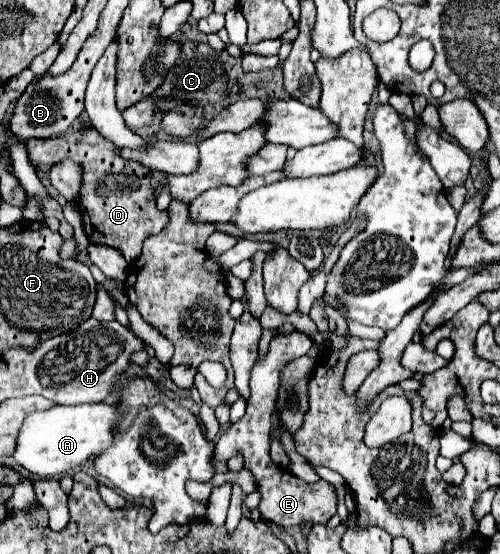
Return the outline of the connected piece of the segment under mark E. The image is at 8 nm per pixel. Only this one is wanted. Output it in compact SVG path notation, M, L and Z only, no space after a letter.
M294 332L288 336L276 336L270 342L268 354L264 358L258 358L252 376L250 376L250 398L246 406L246 414L230 424L230 428L218 438L216 450L214 450L214 461L228 461L232 456L242 456L244 458L244 468L252 472L256 478L256 490L260 494L260 518L268 524L280 526L280 528L290 528L290 526L302 526L302 524L326 524L338 508L338 496L334 488L326 480L318 480L314 484L308 484L288 470L276 466L270 460L270 432L272 432L272 412L276 410L276 396L278 396L278 386L280 386L280 372L286 368L292 360L304 356L314 344L314 338L304 334L304 332Z

